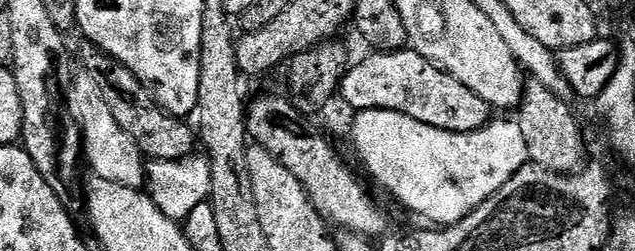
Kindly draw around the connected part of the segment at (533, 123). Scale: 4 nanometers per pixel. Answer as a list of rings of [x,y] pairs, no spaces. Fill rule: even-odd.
[[[530,81],[523,99],[525,110],[524,125],[531,139],[534,151],[541,153],[540,161],[548,169],[559,174],[572,174],[580,171],[585,162],[585,134],[581,131],[581,122],[573,115],[573,110],[559,96],[556,89],[549,89],[544,83]]]

